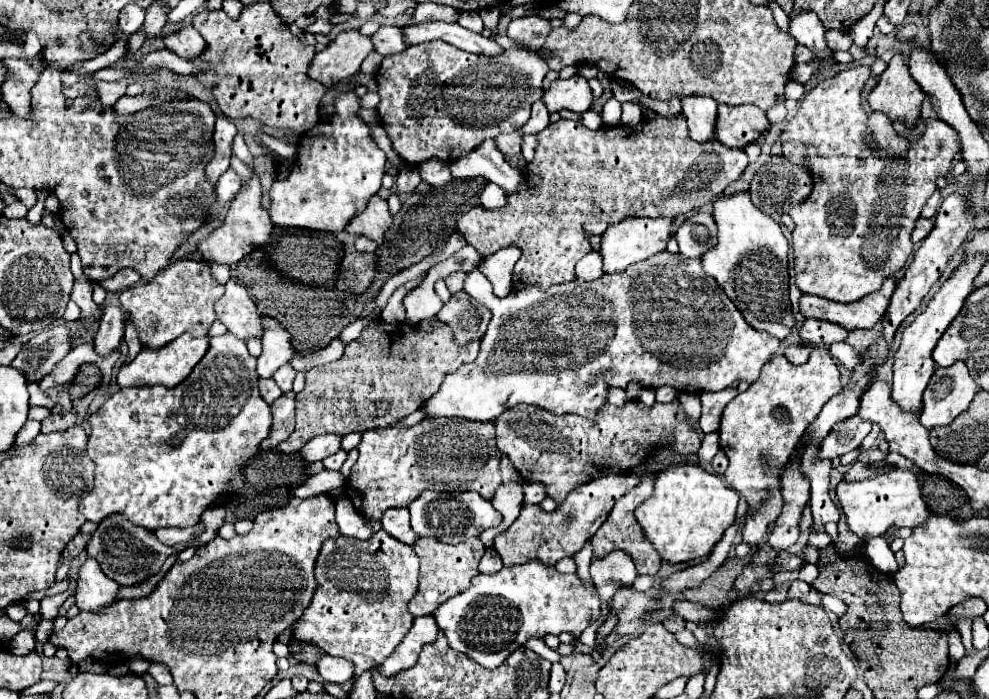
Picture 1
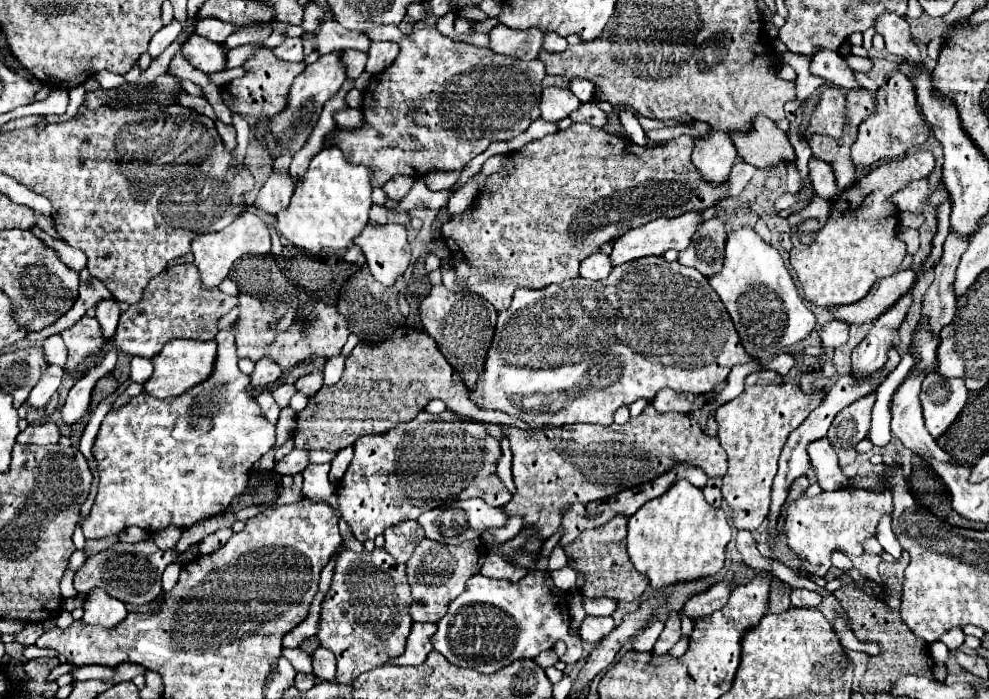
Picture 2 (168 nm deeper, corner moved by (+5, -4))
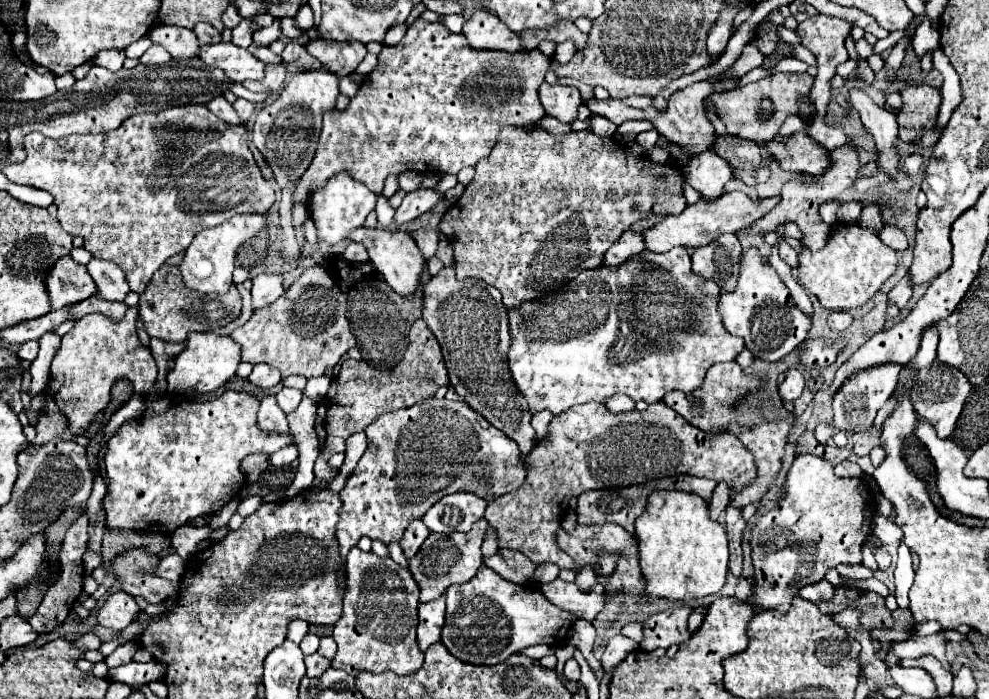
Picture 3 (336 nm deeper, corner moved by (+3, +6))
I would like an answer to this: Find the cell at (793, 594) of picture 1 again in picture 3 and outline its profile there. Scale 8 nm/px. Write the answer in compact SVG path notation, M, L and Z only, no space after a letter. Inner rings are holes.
M822 579L822 581L818 581L818 583L812 583L812 585L802 587L798 595L800 595L802 599L810 601L810 603L818 603L818 601L824 601L824 599L828 601L828 599L834 597L834 587L832 587L826 579Z

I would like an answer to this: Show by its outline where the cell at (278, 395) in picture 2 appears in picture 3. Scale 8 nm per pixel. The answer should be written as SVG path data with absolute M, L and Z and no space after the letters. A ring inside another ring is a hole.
M284 387L284 389L276 395L276 401L278 401L278 405L280 405L280 409L282 409L284 413L292 413L292 411L296 411L296 407L300 405L302 397L304 397L302 391Z

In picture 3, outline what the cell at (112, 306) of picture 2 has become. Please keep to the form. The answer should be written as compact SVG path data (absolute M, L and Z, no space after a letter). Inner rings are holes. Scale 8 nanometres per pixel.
M92 259L88 263L88 273L98 287L98 297L106 301L124 301L130 291L126 283L126 273L112 261Z

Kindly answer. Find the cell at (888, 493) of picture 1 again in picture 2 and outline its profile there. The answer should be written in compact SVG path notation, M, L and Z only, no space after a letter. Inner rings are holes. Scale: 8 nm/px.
M886 481L882 491L846 487L832 493L822 491L812 499L802 495L788 507L784 523L786 543L806 561L798 571L802 575L812 573L824 577L830 567L830 553L834 549L846 551L850 555L860 555L864 551L864 541L876 535L876 527L882 515L892 515L892 485Z

